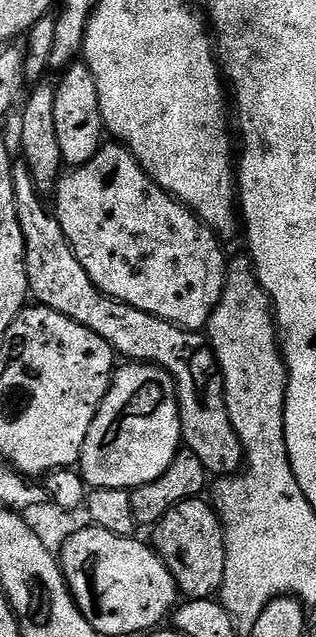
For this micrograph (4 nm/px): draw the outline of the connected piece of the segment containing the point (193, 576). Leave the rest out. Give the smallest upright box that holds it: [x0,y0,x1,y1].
[153,498,227,600]

